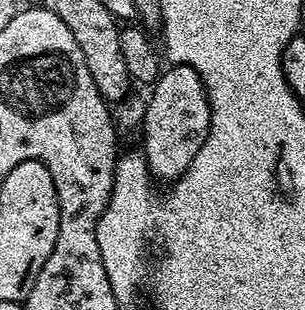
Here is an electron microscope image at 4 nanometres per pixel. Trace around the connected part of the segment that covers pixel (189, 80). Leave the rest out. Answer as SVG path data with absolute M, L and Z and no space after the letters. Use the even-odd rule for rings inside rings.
M171 65L168 68L155 80L151 95L146 96L141 150L156 180L174 181L187 172L193 157L197 157L197 149L205 141L211 124L211 106L201 77L192 67Z

